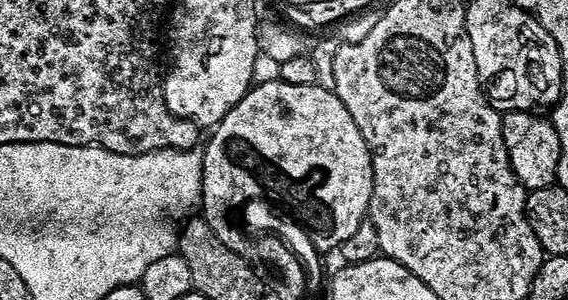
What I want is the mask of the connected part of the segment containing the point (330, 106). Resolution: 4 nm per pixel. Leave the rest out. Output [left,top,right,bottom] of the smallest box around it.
[203,78,373,254]

